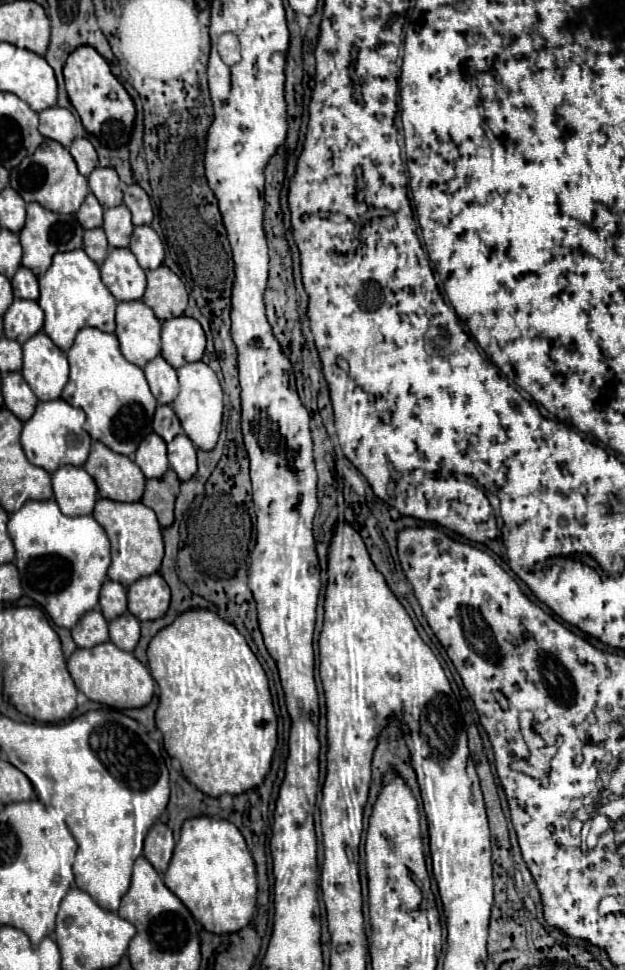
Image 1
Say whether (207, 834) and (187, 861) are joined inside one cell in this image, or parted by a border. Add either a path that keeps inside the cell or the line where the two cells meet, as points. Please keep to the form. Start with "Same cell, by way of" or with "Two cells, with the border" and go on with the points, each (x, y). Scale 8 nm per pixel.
Same cell, by way of (205, 847)

